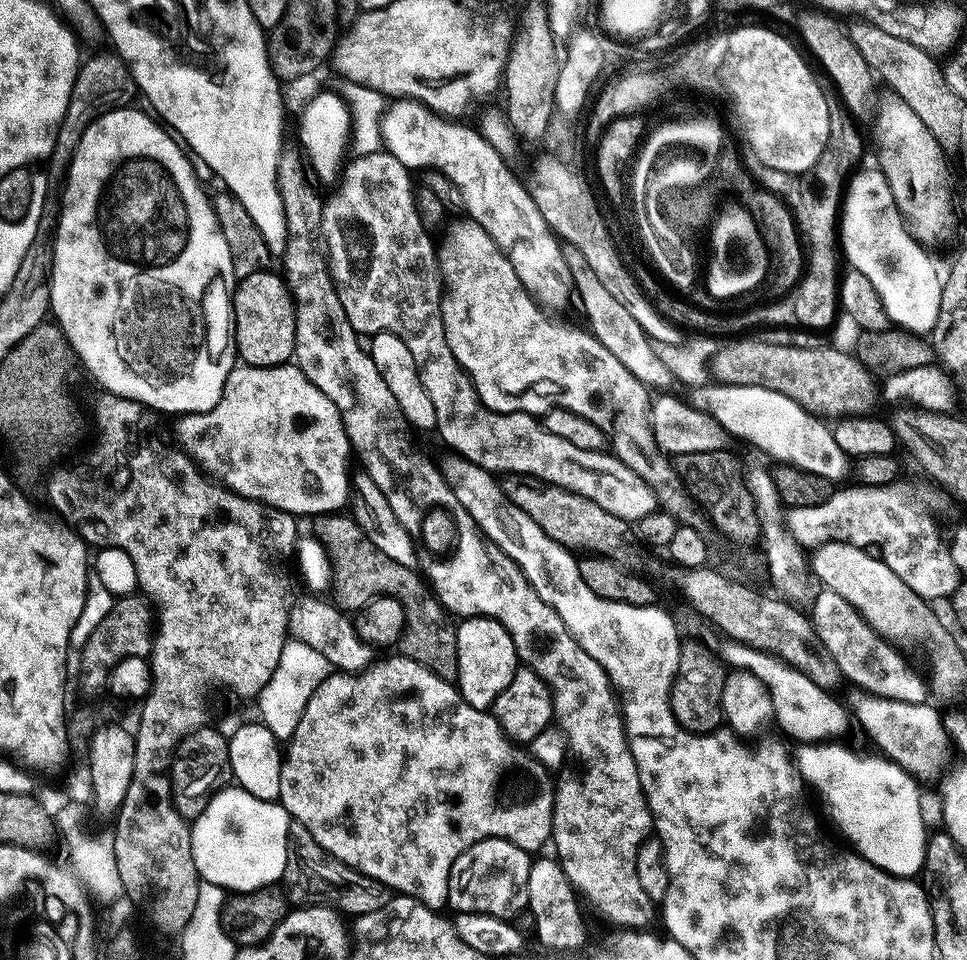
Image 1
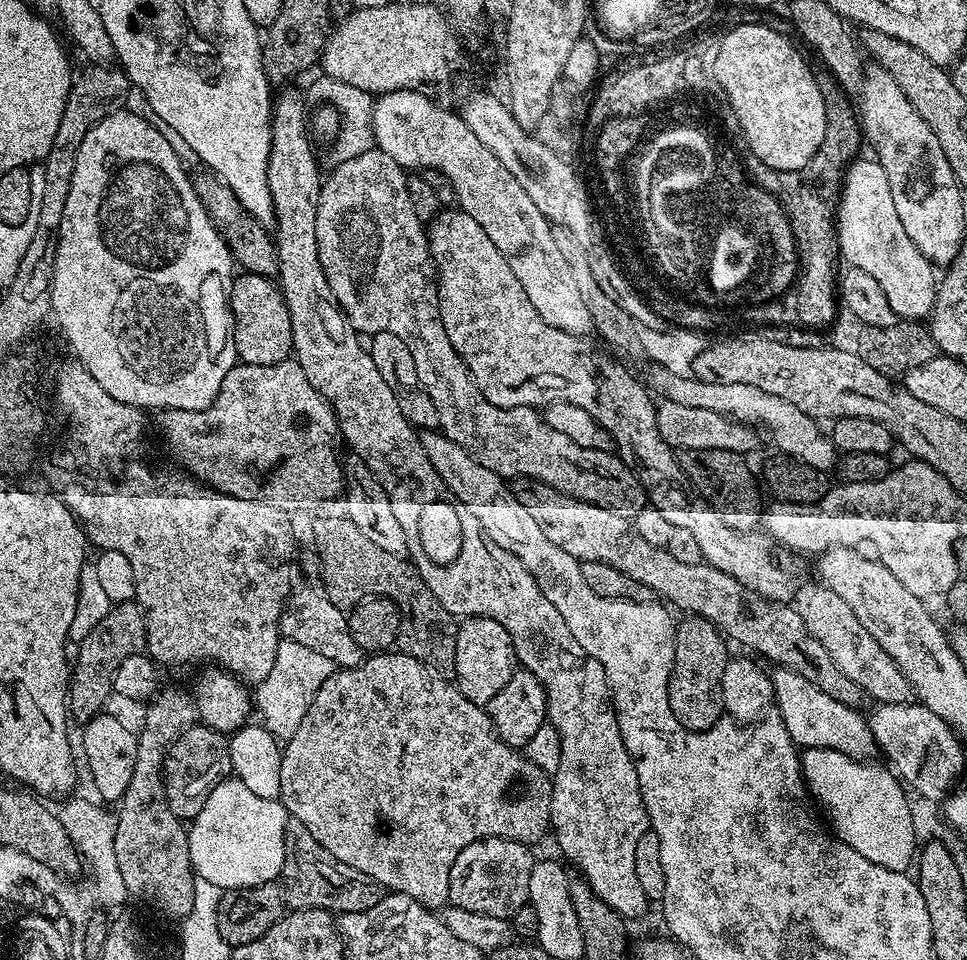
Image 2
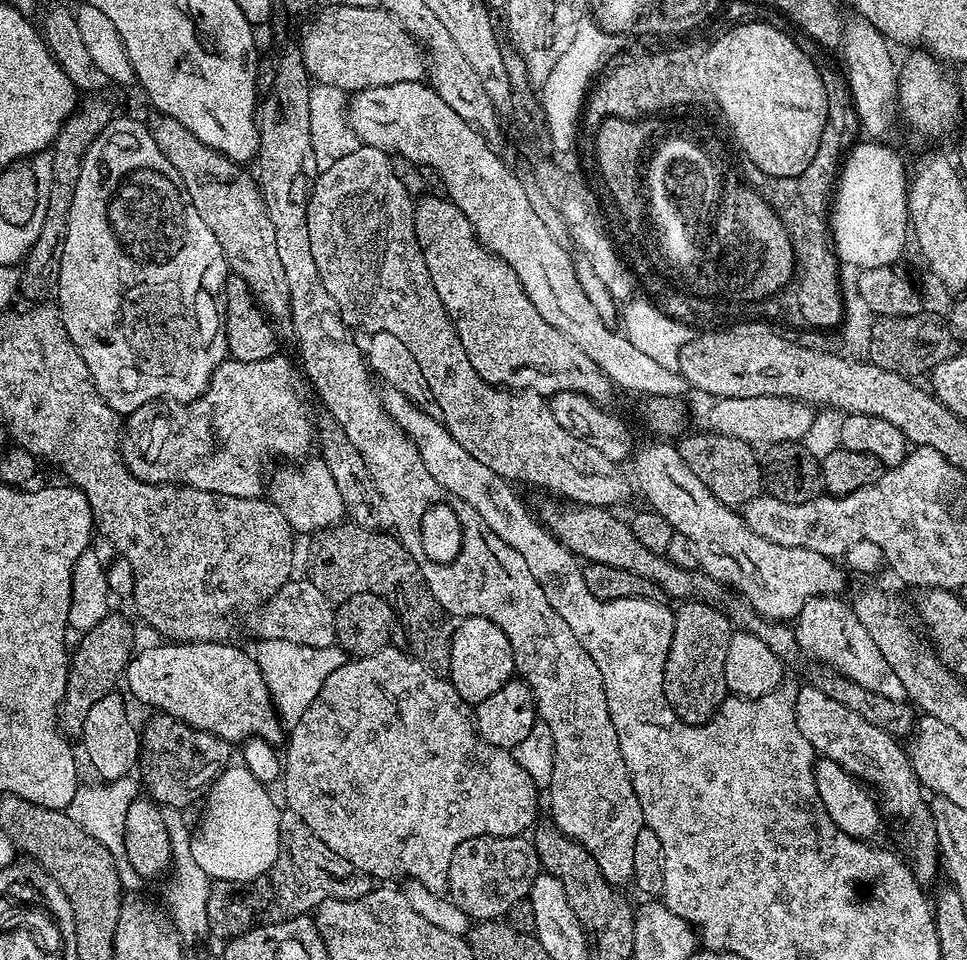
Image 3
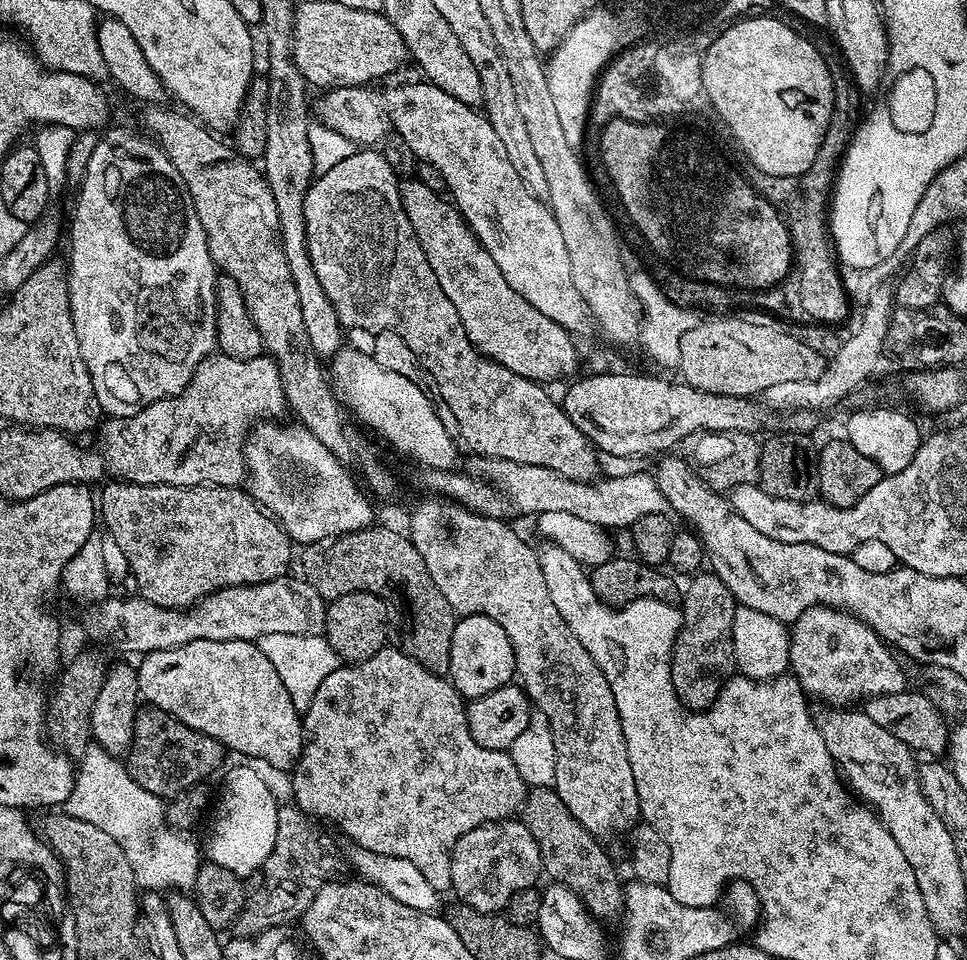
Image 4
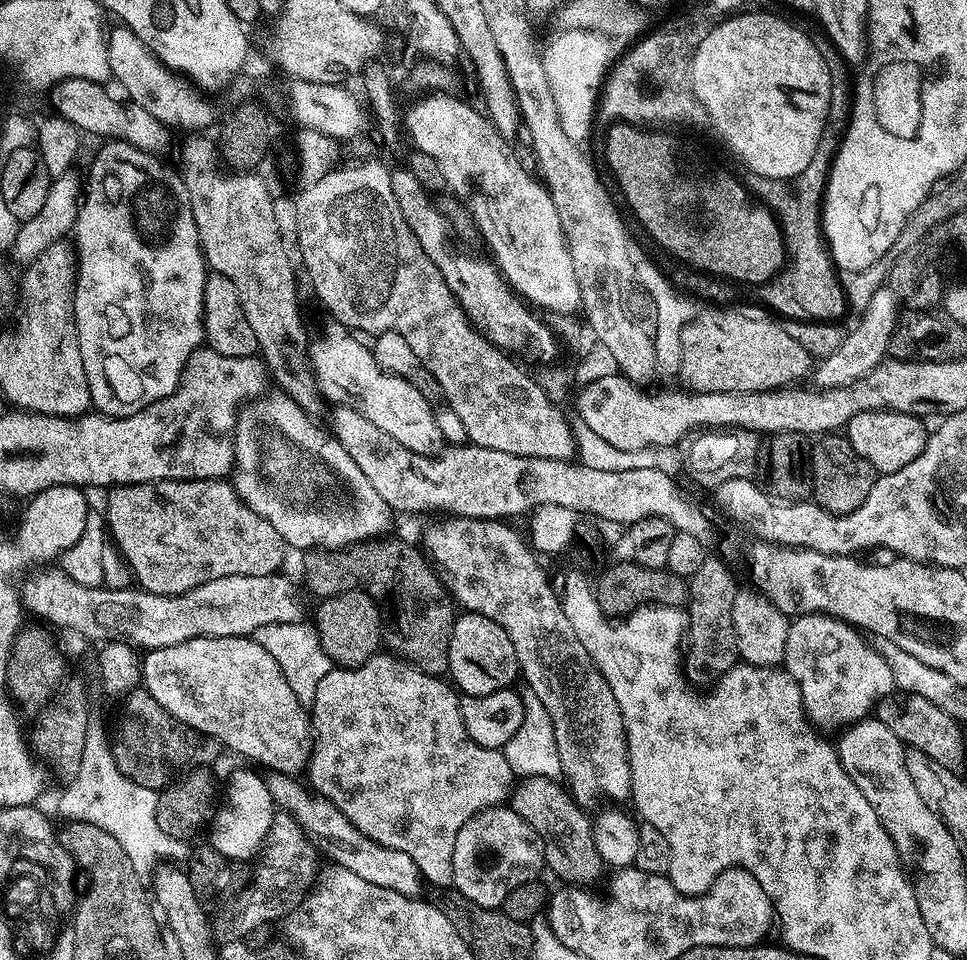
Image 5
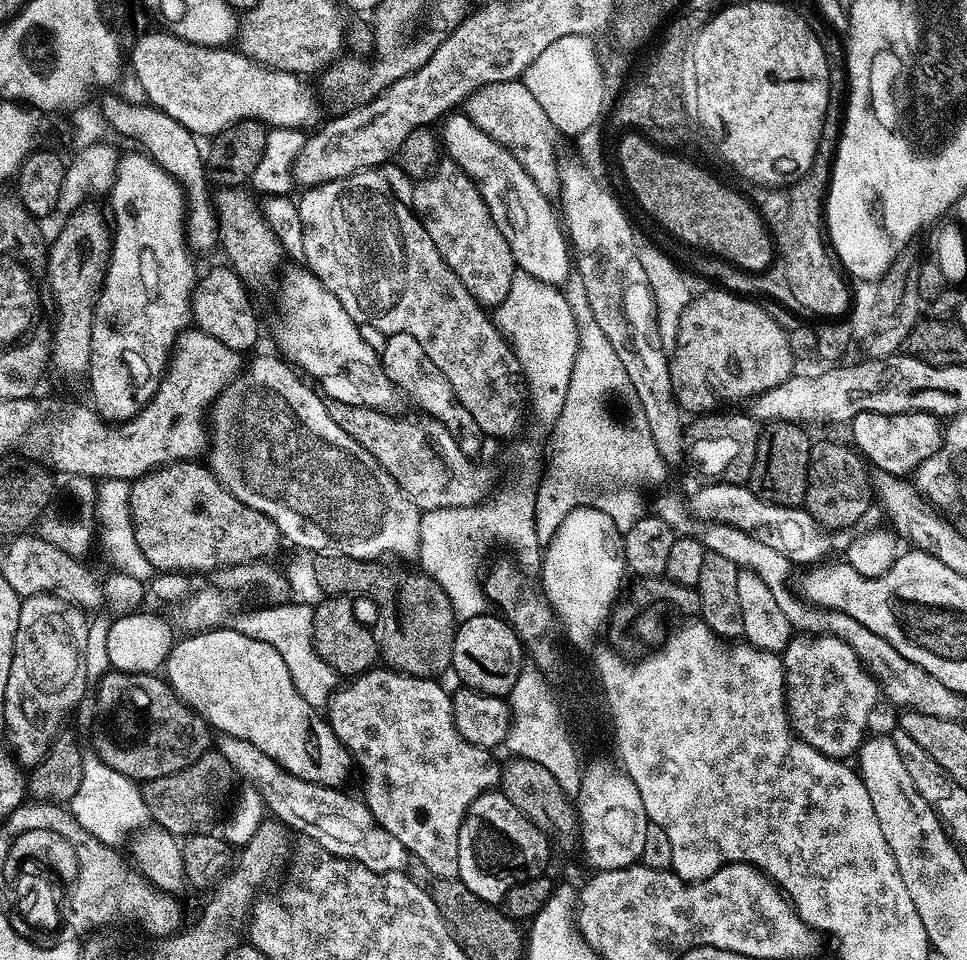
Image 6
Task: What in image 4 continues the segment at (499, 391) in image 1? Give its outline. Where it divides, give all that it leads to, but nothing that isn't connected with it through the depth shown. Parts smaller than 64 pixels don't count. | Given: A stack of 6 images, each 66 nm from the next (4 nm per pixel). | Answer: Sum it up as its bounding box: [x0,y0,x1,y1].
[400,178,576,382]

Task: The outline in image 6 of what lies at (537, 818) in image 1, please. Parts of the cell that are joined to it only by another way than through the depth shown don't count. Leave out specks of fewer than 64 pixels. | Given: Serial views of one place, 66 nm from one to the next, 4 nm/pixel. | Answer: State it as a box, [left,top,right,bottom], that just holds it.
[326,666,502,880]

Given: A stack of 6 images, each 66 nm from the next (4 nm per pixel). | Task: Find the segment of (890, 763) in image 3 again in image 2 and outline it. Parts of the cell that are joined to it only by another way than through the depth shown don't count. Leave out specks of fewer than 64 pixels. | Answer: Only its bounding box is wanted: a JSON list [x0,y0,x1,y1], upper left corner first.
[772,667,879,762]

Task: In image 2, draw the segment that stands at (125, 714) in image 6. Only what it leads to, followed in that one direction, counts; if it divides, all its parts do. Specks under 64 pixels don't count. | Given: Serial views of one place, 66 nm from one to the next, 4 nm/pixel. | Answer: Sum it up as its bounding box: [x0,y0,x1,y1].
[163,726,233,822]

